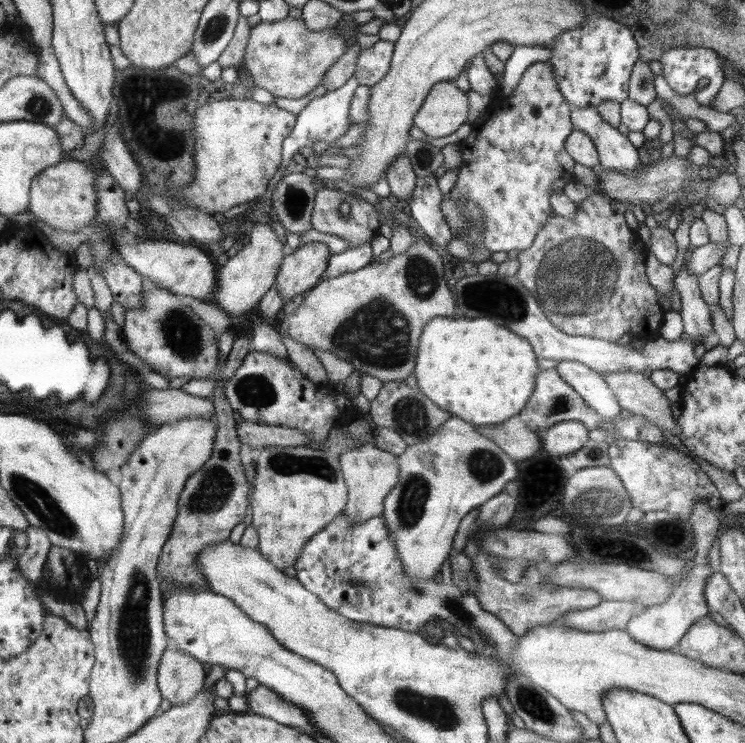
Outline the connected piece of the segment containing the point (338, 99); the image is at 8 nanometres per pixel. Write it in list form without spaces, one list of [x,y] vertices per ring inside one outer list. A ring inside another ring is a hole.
[[[352,75],[346,81],[346,84],[343,84],[340,88],[334,89],[333,91],[328,91],[324,96],[319,96],[311,100],[311,102],[302,109],[302,112],[297,114],[294,128],[282,143],[282,162],[280,162],[280,168],[278,168],[276,174],[274,174],[270,182],[268,182],[267,190],[273,191],[273,189],[276,188],[279,180],[283,177],[284,170],[289,166],[290,162],[293,161],[292,156],[301,148],[310,148],[316,141],[333,144],[334,141],[338,141],[340,137],[344,136],[344,133],[346,133],[346,130],[348,130],[351,125],[349,123],[350,102],[352,102],[352,97],[358,85],[356,77]]]

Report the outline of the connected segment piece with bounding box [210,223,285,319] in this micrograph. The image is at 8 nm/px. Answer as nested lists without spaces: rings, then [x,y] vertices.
[[[270,224],[254,225],[247,246],[217,271],[217,288],[210,302],[217,304],[232,319],[250,312],[272,288],[284,256],[284,246]]]

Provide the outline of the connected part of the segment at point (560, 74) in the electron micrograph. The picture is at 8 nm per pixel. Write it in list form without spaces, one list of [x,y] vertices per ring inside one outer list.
[[[590,10],[587,20],[563,32],[550,50],[548,62],[553,66],[556,84],[571,106],[595,107],[604,101],[621,103],[629,98],[629,78],[641,57],[629,26]]]

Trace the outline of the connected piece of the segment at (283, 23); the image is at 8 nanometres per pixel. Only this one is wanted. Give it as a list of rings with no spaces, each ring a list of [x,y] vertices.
[[[287,15],[276,22],[261,22],[251,28],[250,38],[242,60],[255,86],[266,89],[273,96],[297,99],[323,84],[324,75],[347,51],[349,40],[334,27],[310,30],[302,17]]]

